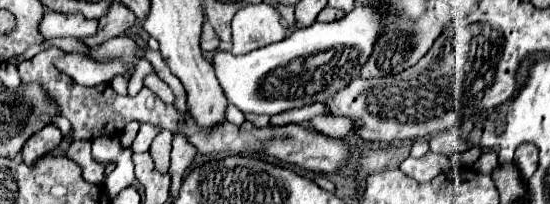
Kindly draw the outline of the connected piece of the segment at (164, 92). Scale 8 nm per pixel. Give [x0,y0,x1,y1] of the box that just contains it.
[143,73,173,105]

